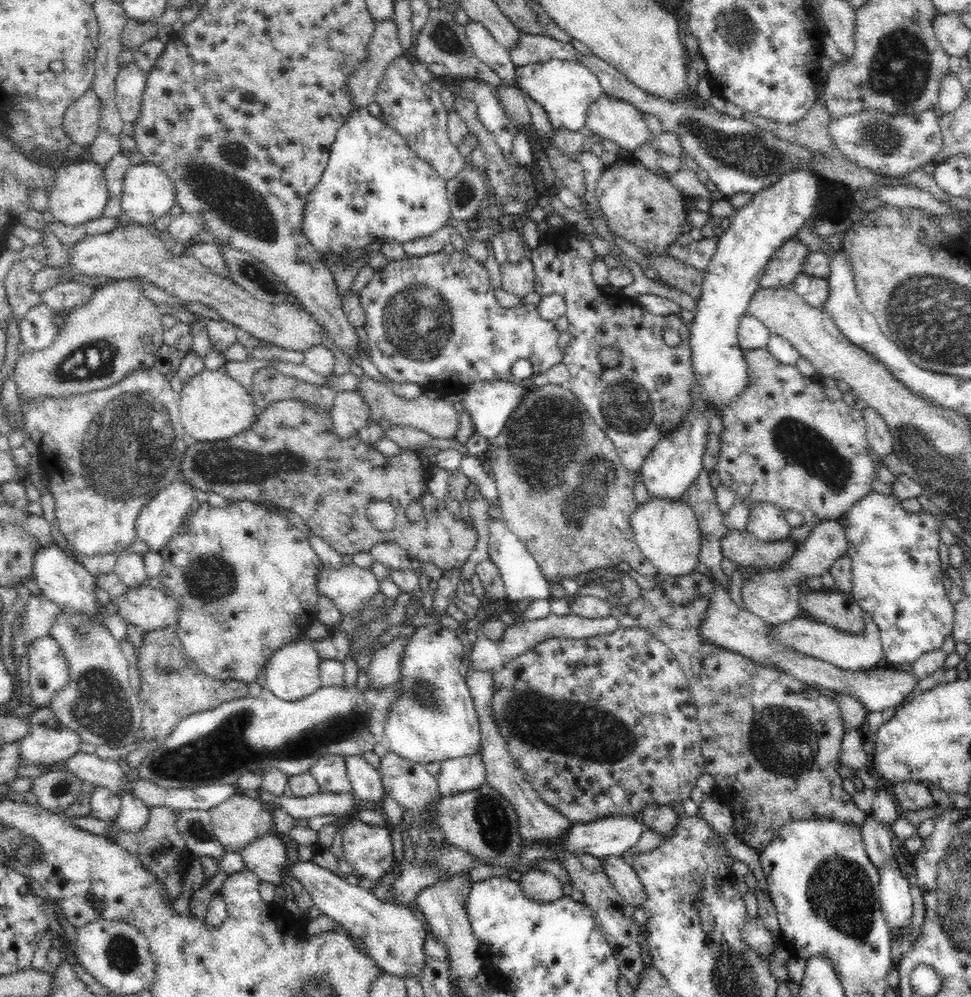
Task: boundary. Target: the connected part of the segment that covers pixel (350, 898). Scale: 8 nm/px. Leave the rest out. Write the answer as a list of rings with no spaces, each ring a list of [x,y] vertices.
[[[298,861],[288,866],[287,879],[298,879],[302,885],[306,887],[306,891],[312,895],[314,906],[322,912],[322,914],[336,920],[346,928],[348,932],[359,938],[366,944],[369,955],[374,958],[382,972],[386,972],[392,976],[398,976],[401,979],[404,976],[415,976],[419,981],[420,974],[426,966],[426,953],[424,953],[424,942],[426,942],[427,927],[422,919],[414,911],[414,908],[407,906],[398,906],[392,903],[385,903],[378,899],[372,890],[364,890],[361,886],[352,886],[344,879],[344,876],[332,871],[330,867],[320,866],[312,861]]]

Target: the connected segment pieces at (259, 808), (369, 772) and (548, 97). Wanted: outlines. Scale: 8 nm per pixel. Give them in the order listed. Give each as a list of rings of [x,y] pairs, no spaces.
[[[240,792],[233,794],[223,804],[212,808],[209,811],[209,815],[211,816],[216,838],[224,845],[227,851],[237,853],[244,851],[248,844],[274,831],[273,812],[266,810],[263,802],[260,802],[254,795],[250,796]]]
[[[362,756],[344,757],[346,757],[346,772],[355,798],[362,804],[373,802],[383,808],[385,788],[378,770],[368,764]]]
[[[554,58],[542,64],[526,64],[516,67],[516,80],[520,92],[544,109],[552,128],[563,128],[578,132],[585,127],[587,115],[592,104],[603,94],[598,76],[582,63]]]

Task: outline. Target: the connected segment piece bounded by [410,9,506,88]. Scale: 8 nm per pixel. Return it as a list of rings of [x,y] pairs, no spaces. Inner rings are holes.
[[[446,9],[429,10],[425,24],[420,31],[416,32],[415,43],[410,56],[420,64],[428,66],[432,63],[442,63],[448,68],[449,76],[455,78],[477,79],[494,88],[506,84],[499,74],[496,74],[494,70],[491,70],[475,56],[473,47],[467,38],[465,25],[456,22],[453,11],[446,11]]]

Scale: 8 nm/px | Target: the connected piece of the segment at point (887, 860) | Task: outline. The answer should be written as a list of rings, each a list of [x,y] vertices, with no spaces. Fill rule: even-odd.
[[[868,815],[862,823],[862,840],[868,858],[879,869],[884,864],[894,864],[894,848],[892,839],[895,837],[890,826],[876,820],[874,816]]]

